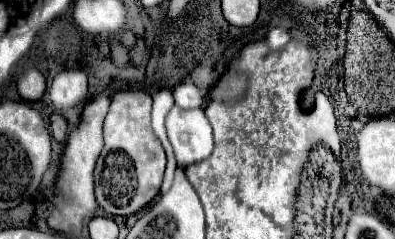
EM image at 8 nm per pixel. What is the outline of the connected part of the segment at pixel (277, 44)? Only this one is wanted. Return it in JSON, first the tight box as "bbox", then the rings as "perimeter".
{"bbox":[266,27,290,51],"perimeter":[[[274,27],[274,29],[270,29],[270,33],[266,35],[266,41],[268,41],[270,49],[276,51],[276,49],[282,49],[284,43],[290,41],[290,33],[288,33],[286,29],[282,29],[282,27]]]}

